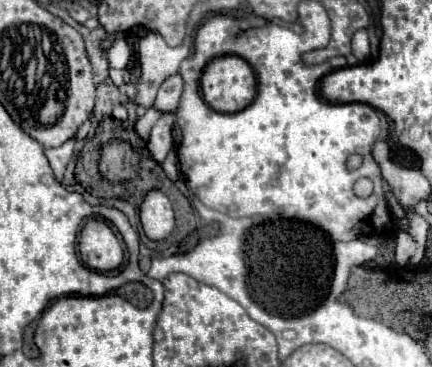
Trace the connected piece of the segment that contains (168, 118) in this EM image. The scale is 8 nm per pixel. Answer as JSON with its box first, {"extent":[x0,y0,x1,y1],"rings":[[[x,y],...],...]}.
{"extent":[149,112,177,162],"rings":[[[165,112],[165,114],[161,114],[161,118],[157,120],[157,124],[151,130],[149,150],[151,150],[151,156],[157,162],[163,162],[165,156],[167,156],[167,152],[173,148],[171,128],[173,128],[175,120],[177,120],[177,114],[175,112]]]}

